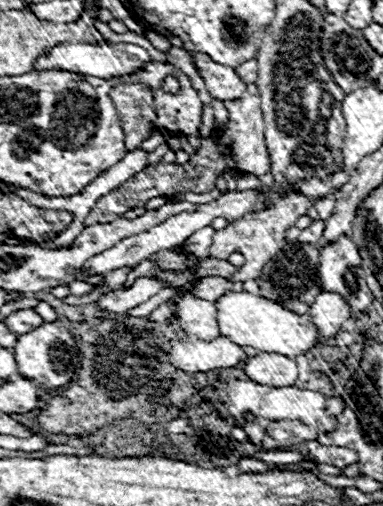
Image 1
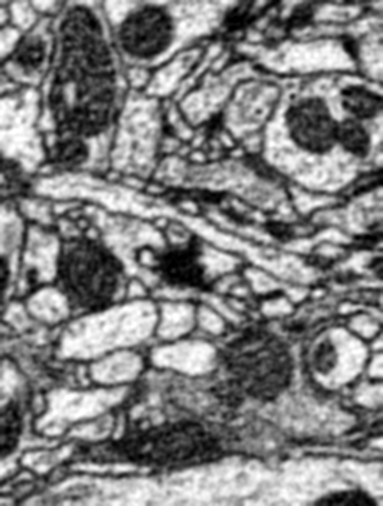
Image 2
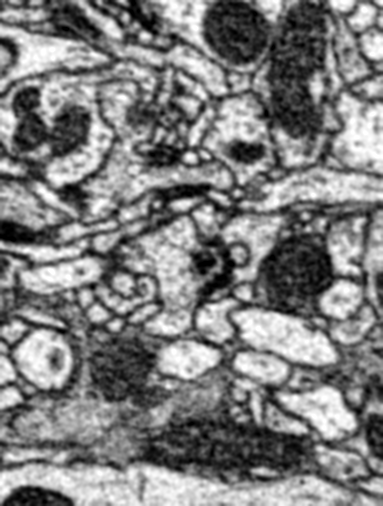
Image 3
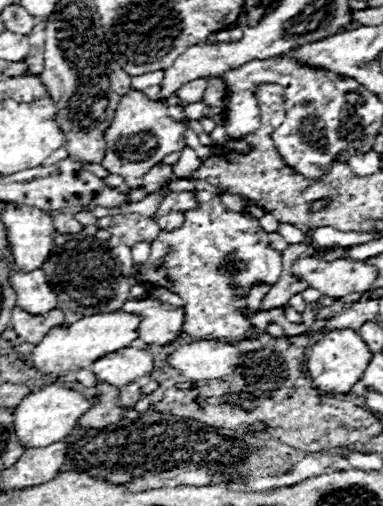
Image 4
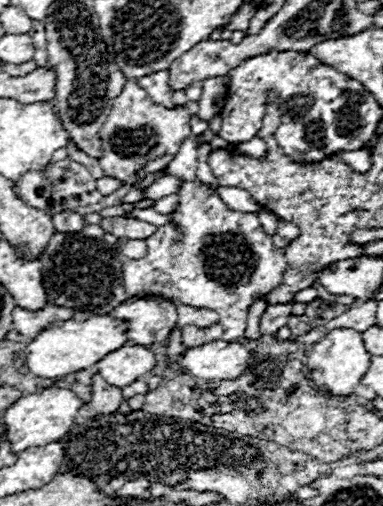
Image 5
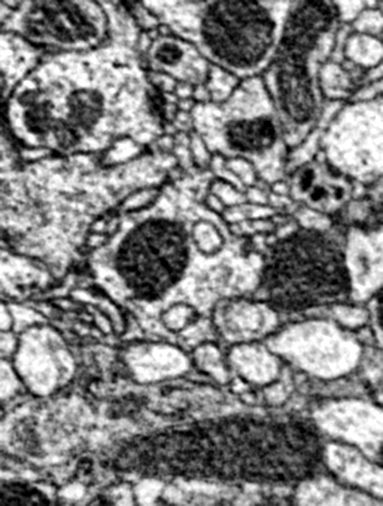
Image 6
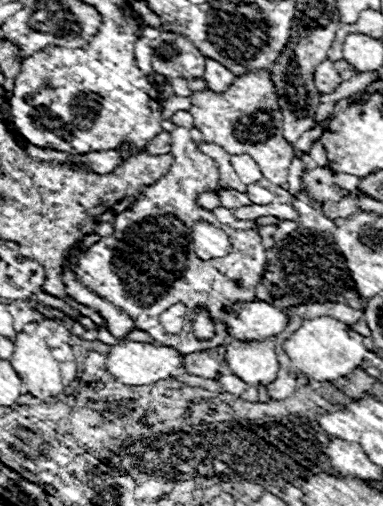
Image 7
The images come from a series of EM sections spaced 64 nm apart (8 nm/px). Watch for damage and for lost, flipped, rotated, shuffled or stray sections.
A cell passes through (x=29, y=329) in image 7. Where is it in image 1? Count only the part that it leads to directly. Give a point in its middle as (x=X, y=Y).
(x=48, y=356)

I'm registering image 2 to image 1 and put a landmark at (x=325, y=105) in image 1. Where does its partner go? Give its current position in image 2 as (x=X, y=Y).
(x=57, y=105)

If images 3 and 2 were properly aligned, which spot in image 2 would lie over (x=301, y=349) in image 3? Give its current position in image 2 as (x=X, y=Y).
(x=81, y=349)

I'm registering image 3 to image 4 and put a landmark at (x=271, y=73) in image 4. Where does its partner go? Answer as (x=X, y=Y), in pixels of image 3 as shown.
(x=111, y=73)

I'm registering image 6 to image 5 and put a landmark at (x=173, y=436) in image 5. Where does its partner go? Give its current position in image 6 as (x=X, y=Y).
(x=209, y=436)

